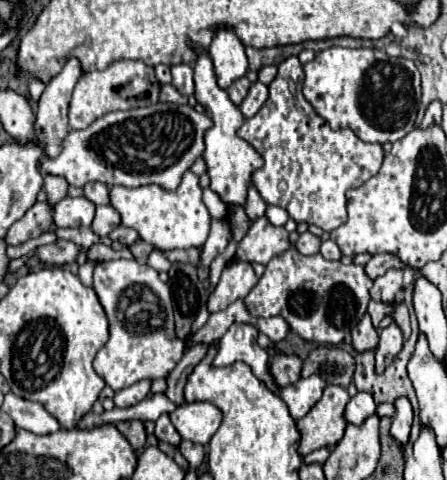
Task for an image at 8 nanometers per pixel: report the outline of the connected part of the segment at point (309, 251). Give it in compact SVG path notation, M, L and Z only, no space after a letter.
M306 231L306 233L302 233L300 237L298 237L298 241L296 241L296 249L302 253L302 255L314 255L314 253L318 253L320 251L320 237L316 237L316 235L312 235L310 231Z

